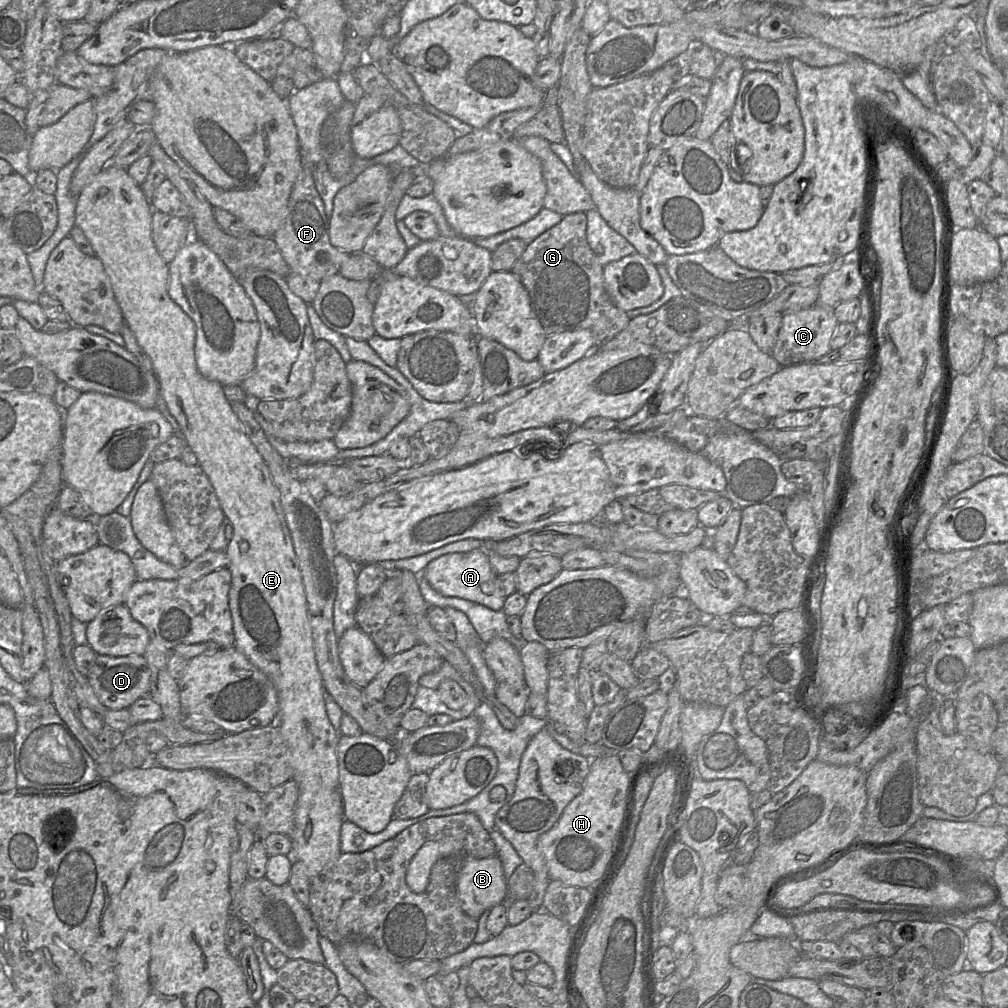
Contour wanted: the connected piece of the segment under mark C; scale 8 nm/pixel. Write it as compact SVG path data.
M815 305L807 309L788 311L782 314L777 341L771 352L781 368L815 362L831 350L830 341L839 324L833 313L833 308Z

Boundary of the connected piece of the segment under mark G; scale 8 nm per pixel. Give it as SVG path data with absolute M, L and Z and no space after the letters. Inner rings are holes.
M586 214L564 215L555 226L530 242L511 272L526 289L532 311L546 336L565 331L590 330L596 346L615 337L629 322L627 313L611 301L604 282L603 266L586 241Z

